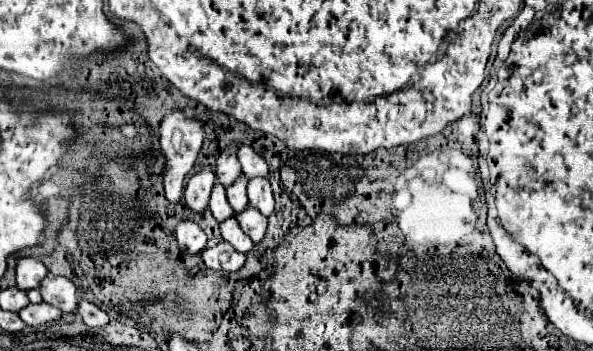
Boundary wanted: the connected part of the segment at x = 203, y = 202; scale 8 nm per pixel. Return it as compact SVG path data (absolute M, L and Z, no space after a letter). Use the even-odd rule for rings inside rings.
M201 170L193 174L185 186L185 206L191 208L193 212L205 212L209 206L209 196L211 188L215 184L215 174L211 170Z

